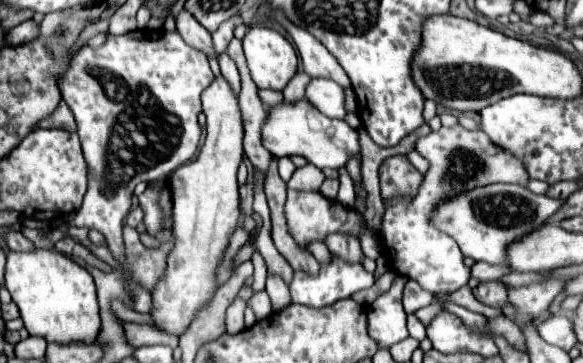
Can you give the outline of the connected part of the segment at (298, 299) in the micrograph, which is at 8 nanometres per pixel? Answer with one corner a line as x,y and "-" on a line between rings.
333,258
327,266
321,266
319,276
309,276
305,272
295,272
295,276
289,284
289,290
291,290
291,300
295,304
305,304
305,306
311,306
311,308
323,308
323,306
329,306
337,300
349,298
351,294
355,294
363,288
371,288
373,282
375,282
373,274
369,274
363,266
347,264
339,258

